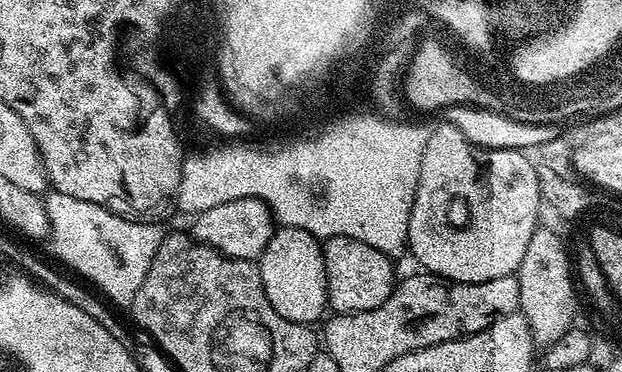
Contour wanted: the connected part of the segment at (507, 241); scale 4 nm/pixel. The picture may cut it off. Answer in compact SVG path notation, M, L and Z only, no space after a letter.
M440 121L431 132L427 132L422 149L422 165L418 177L418 189L414 197L414 205L410 209L410 225L408 226L407 250L421 263L423 270L429 275L441 275L455 283L477 283L478 281L494 281L494 277L515 275L522 265L522 256L526 253L526 245L530 245L530 237L536 232L540 218L541 195L539 191L537 164L527 159L523 150L514 148L484 148L476 147L462 135L454 124Z

